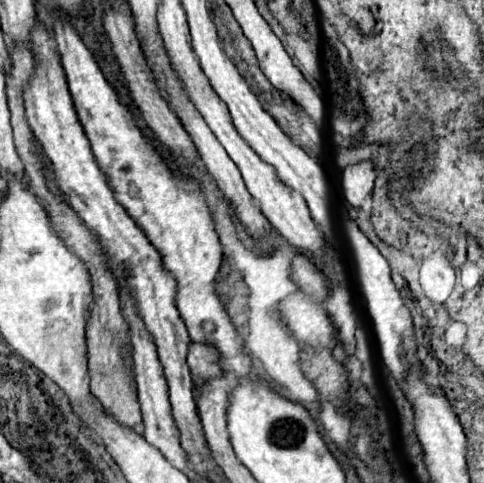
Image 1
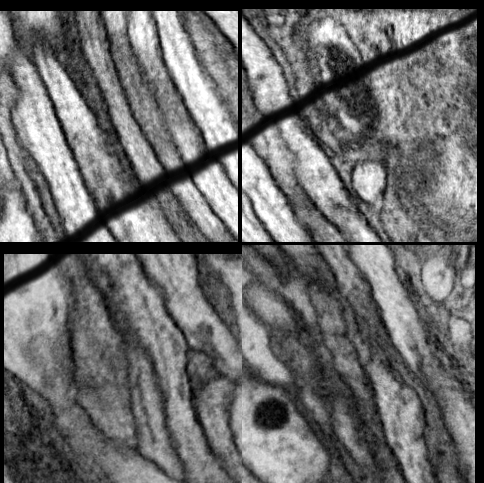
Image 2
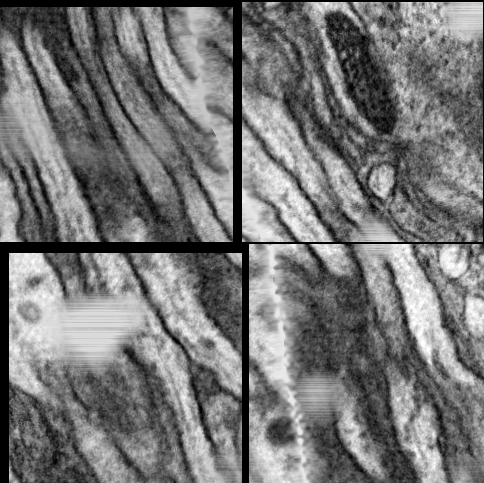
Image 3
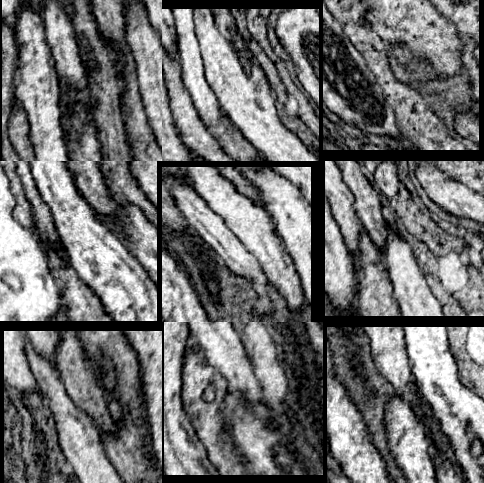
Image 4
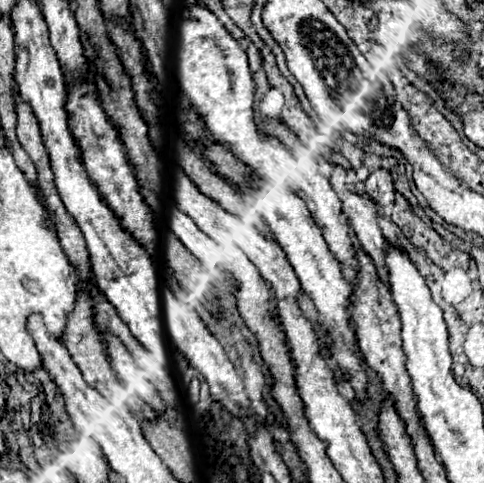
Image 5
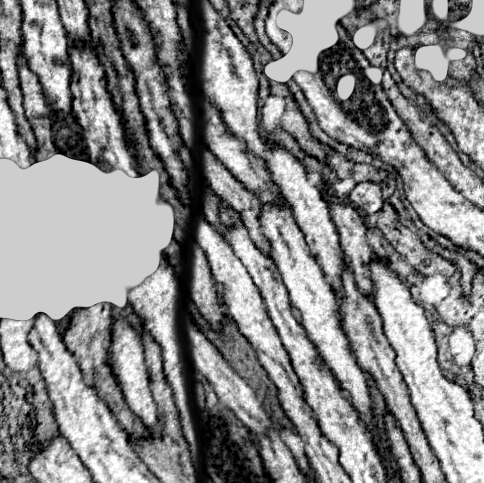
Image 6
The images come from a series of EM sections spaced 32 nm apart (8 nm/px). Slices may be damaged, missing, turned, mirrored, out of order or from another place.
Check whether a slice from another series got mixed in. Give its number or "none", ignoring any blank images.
none

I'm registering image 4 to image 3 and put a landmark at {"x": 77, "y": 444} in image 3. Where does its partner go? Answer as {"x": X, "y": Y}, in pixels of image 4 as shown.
{"x": 65, "y": 446}

